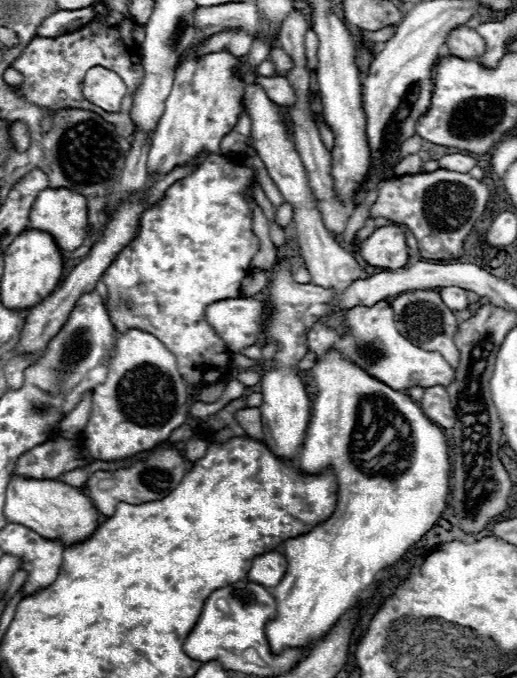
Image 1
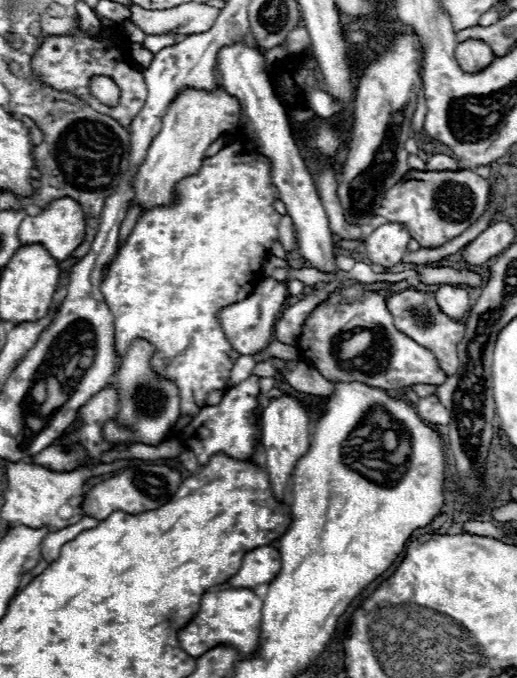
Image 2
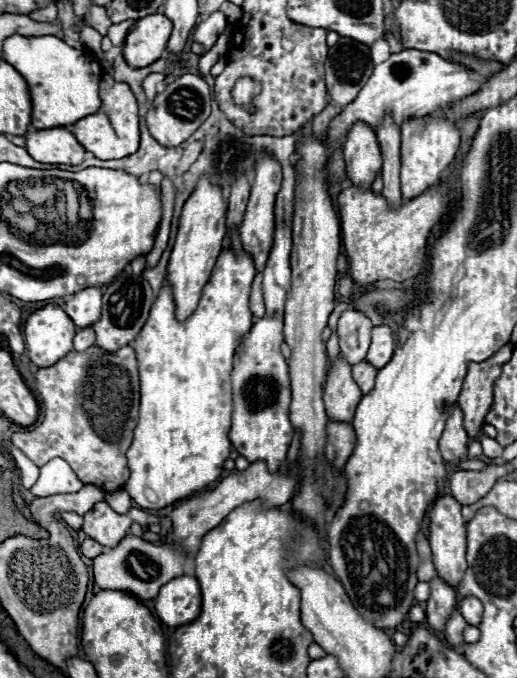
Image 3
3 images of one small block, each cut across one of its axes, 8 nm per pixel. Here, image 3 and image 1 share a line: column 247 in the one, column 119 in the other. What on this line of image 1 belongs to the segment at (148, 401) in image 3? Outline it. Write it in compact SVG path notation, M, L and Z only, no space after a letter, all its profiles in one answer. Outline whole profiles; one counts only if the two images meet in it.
M210 154L210 156L206 158L206 162L204 162L194 174L190 174L190 176L186 176L186 178L174 182L174 184L166 190L164 198L162 198L156 206L150 206L150 208L146 208L146 210L142 212L136 238L134 238L128 246L124 246L124 248L120 250L116 262L114 262L114 264L104 272L104 276L102 276L102 282L104 282L106 288L108 288L106 310L108 310L108 316L110 316L112 324L114 324L114 328L116 328L120 334L126 332L126 330L130 330L130 328L138 328L138 330L144 330L144 332L150 332L152 336L156 336L156 338L178 358L178 372L180 372L180 376L184 378L186 384L214 384L214 382L224 380L224 378L228 376L228 370L230 370L230 358L232 358L232 356L230 356L230 350L228 350L228 346L222 342L222 338L214 332L214 328L206 322L206 308L208 308L210 304L218 302L218 300L238 298L238 296L240 296L240 288L242 288L240 284L244 282L244 278L250 276L248 270L252 268L252 258L254 258L254 254L258 252L258 244L260 244L258 236L256 236L254 230L252 230L252 220L246 220L246 214L252 212L252 210L250 210L250 204L248 204L248 200L252 198L252 186L250 186L252 180L256 180L256 174L254 174L252 168L244 166L242 160L238 160L238 158L228 158L228 156L218 156L218 154Z

